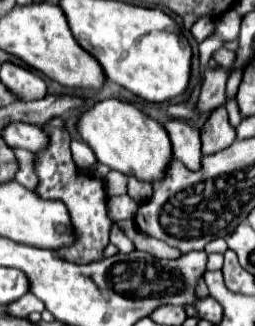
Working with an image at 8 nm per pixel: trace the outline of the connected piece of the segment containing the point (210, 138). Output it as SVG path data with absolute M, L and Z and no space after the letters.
M219 106L211 114L207 124L201 128L201 136L203 136L203 154L213 154L213 152L225 150L227 146L231 146L235 142L237 132L229 124L225 106Z

